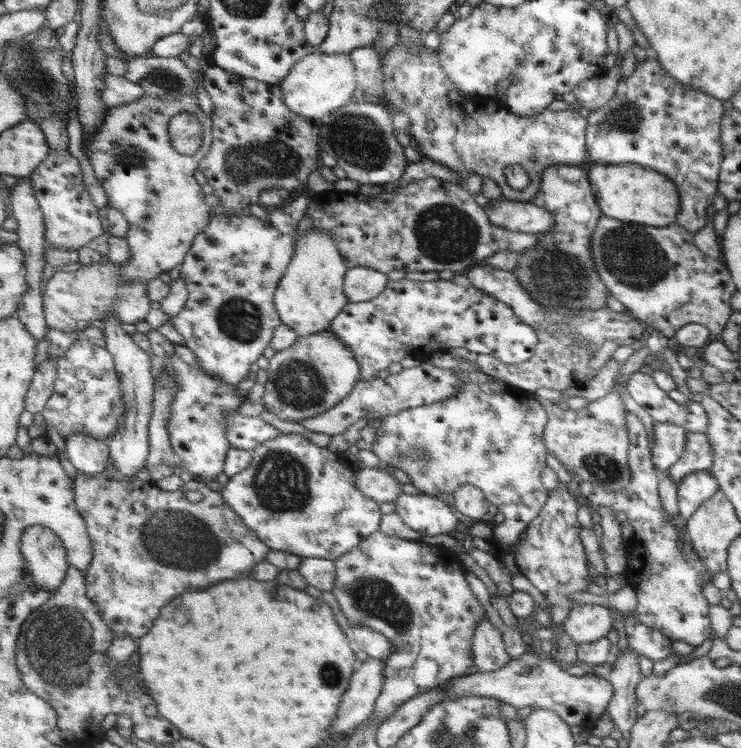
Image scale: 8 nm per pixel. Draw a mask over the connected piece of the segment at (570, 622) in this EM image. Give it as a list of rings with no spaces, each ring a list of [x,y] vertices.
[[[577,603],[571,607],[567,618],[559,624],[575,644],[593,642],[605,637],[611,628],[611,610],[597,604]]]

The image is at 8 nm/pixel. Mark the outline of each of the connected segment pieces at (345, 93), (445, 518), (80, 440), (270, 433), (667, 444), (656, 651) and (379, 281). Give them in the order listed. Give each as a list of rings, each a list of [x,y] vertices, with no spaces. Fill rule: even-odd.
[[[318,51],[295,63],[293,70],[289,71],[279,85],[289,110],[316,123],[347,106],[353,100],[353,92],[359,88],[355,64],[349,55],[332,55]]]
[[[403,494],[395,500],[394,504],[399,514],[411,529],[417,530],[427,536],[448,534],[457,528],[459,520],[451,512],[449,504],[443,498]]]
[[[85,434],[68,438],[65,452],[78,473],[89,477],[101,475],[107,470],[107,460],[111,457],[107,442],[94,440]]]
[[[235,411],[225,419],[229,445],[240,450],[255,451],[267,440],[283,435],[276,426],[269,424],[267,419],[260,416],[245,416]]]
[[[653,423],[651,436],[653,440],[648,444],[650,462],[653,468],[664,474],[679,456],[684,452],[685,428],[669,423]]]
[[[625,616],[623,627],[627,644],[639,656],[645,656],[652,662],[657,662],[674,653],[671,650],[670,639],[663,636],[658,630],[641,624],[635,617]]]
[[[367,267],[348,269],[344,291],[350,302],[365,302],[377,298],[389,284],[389,276],[385,272]]]

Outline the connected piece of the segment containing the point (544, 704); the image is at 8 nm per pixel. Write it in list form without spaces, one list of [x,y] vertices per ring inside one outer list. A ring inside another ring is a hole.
[[[528,648],[517,660],[509,660],[503,667],[489,672],[477,672],[471,676],[455,677],[447,688],[446,699],[457,697],[495,697],[513,708],[532,706],[551,710],[569,726],[579,726],[591,731],[595,721],[605,713],[607,702],[613,694],[613,687],[607,679],[585,674],[569,675],[554,660]]]

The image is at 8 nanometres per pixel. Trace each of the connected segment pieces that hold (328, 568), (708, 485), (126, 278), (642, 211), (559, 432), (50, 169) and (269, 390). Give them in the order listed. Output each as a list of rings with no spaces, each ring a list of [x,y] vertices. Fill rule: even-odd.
[[[303,557],[299,572],[309,585],[320,591],[332,591],[337,566],[334,559]]]
[[[707,471],[687,474],[676,486],[677,513],[683,520],[689,519],[697,506],[718,490],[715,480]]]
[[[195,95],[180,100],[144,96],[132,104],[109,107],[106,113],[95,135],[87,137],[87,141],[83,139],[83,151],[108,196],[108,206],[120,210],[130,224],[126,240],[133,257],[119,267],[121,278],[125,284],[148,283],[184,263],[197,235],[214,216],[193,176],[213,146],[213,120],[203,114]],[[183,111],[195,114],[203,124],[203,144],[198,156],[181,154],[172,145],[169,123]]]
[[[587,163],[587,178],[601,215],[648,227],[662,227],[675,222],[675,213],[679,209],[679,196],[671,180],[667,180],[659,172],[643,168],[639,164]]]
[[[615,387],[603,398],[587,403],[586,407],[578,410],[545,400],[542,400],[542,406],[547,412],[543,430],[544,446],[575,481],[599,486],[604,492],[620,492],[630,484],[626,411]]]
[[[50,148],[47,159],[33,172],[31,180],[45,217],[45,250],[77,251],[105,234],[106,223],[99,216],[99,208],[93,204],[93,196],[87,192],[79,160],[71,152]]]
[[[330,328],[313,335],[299,337],[293,346],[276,351],[269,360],[266,372],[268,381],[264,384],[265,391],[261,401],[265,410],[269,410],[280,419],[293,422],[302,422],[303,419],[322,415],[336,407],[354,391],[356,384],[361,381],[361,365],[355,359],[355,352],[345,341],[341,341]]]

